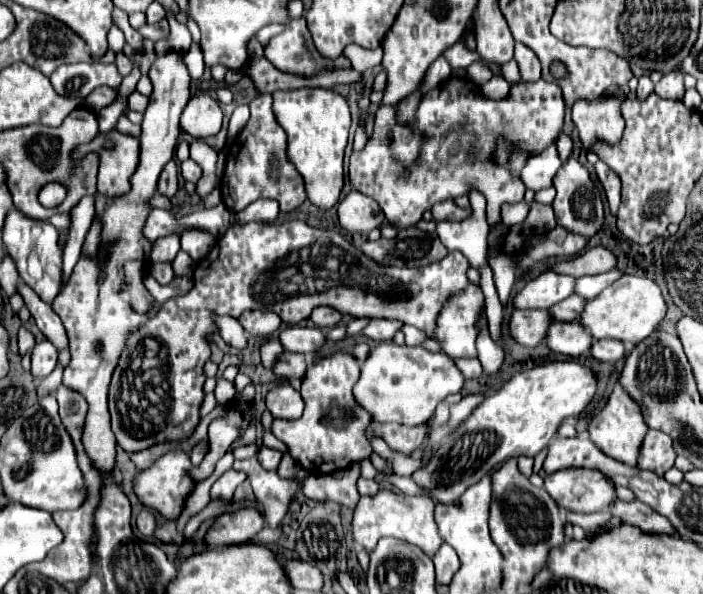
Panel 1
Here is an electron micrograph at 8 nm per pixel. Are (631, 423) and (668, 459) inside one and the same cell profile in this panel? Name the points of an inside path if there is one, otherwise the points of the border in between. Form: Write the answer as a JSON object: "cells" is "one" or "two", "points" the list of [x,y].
{"cells":"two","points":[[636,467],[640,455],[640,446],[643,446],[643,441],[646,437],[648,430]]}

